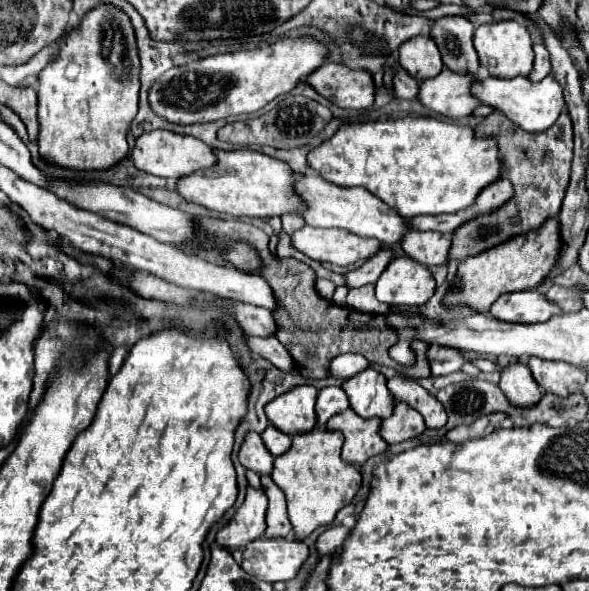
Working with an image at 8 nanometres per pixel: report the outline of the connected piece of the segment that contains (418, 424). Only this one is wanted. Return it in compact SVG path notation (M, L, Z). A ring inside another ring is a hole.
M395 403L391 417L383 419L381 437L389 445L393 445L393 443L401 443L401 441L407 441L407 439L421 435L423 429L425 429L425 421L423 421L419 411L415 411L407 403Z

